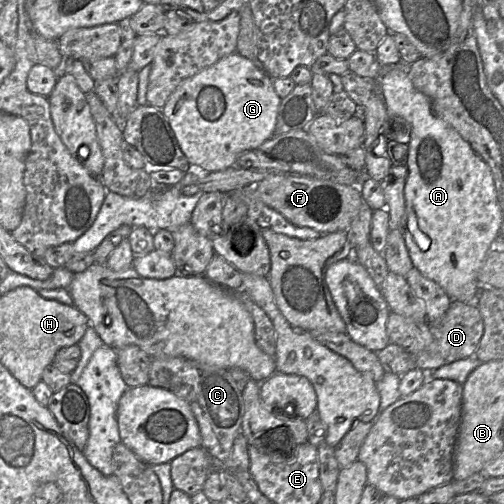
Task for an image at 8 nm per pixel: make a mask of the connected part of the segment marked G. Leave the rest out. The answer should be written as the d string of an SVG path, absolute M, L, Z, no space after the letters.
M237 51L183 80L169 96L162 112L189 163L209 172L223 171L235 166L240 154L256 149L270 139L275 132L282 100L273 81L257 62Z

